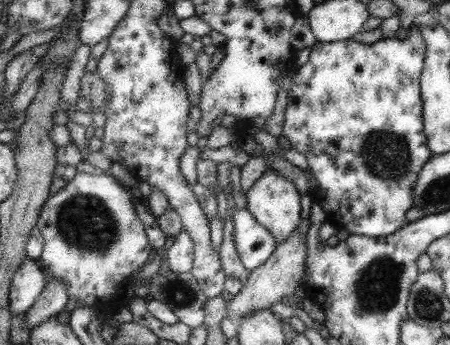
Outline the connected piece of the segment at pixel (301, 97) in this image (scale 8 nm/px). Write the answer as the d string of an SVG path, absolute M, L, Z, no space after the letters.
M411 25L407 28L407 31L408 35L405 39L387 37L371 44L355 42L352 38L337 42L313 41L308 61L295 69L294 75L290 78L291 87L289 87L287 107L284 110L282 134L290 148L305 156L310 174L316 180L313 199L325 211L325 221L330 222L337 230L346 230L349 235L366 235L371 238L385 237L402 229L407 224L403 216L413 206L413 197L411 196L413 196L413 188L418 174L422 166L433 156L423 134L422 103L419 87L419 77L424 65L426 45L422 38L422 32L419 32L417 26Z

